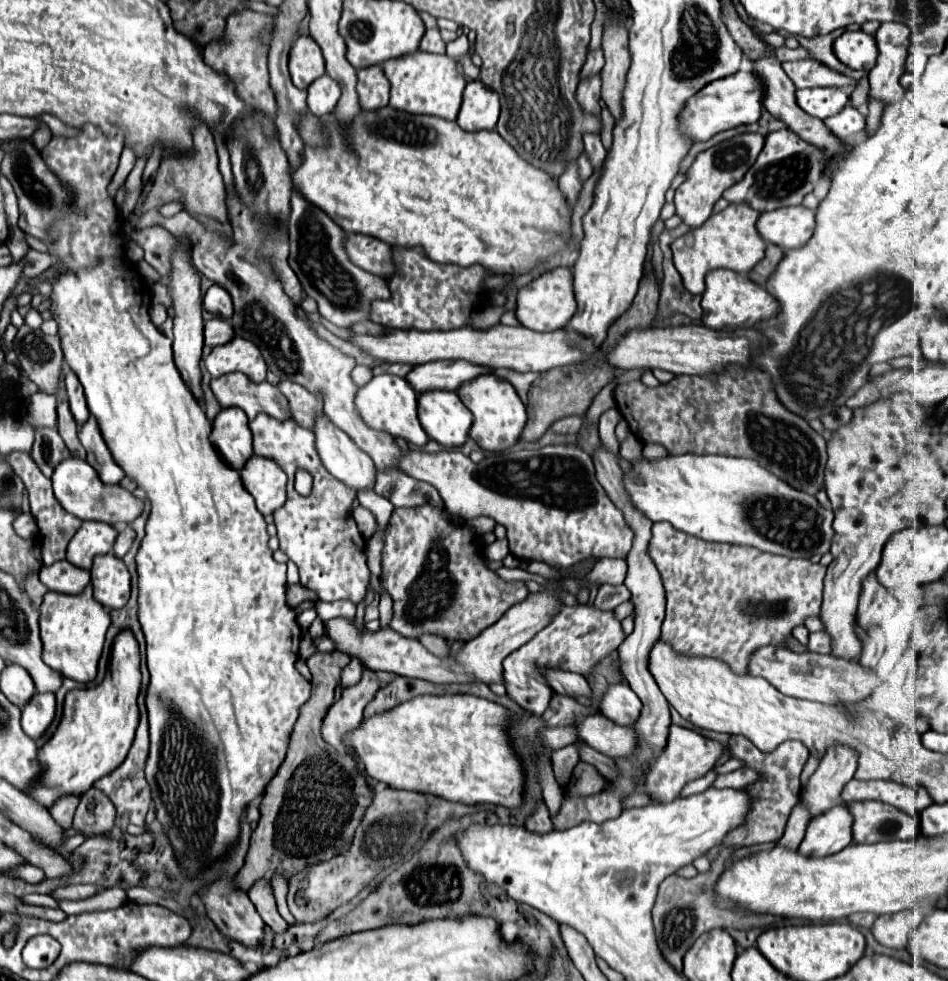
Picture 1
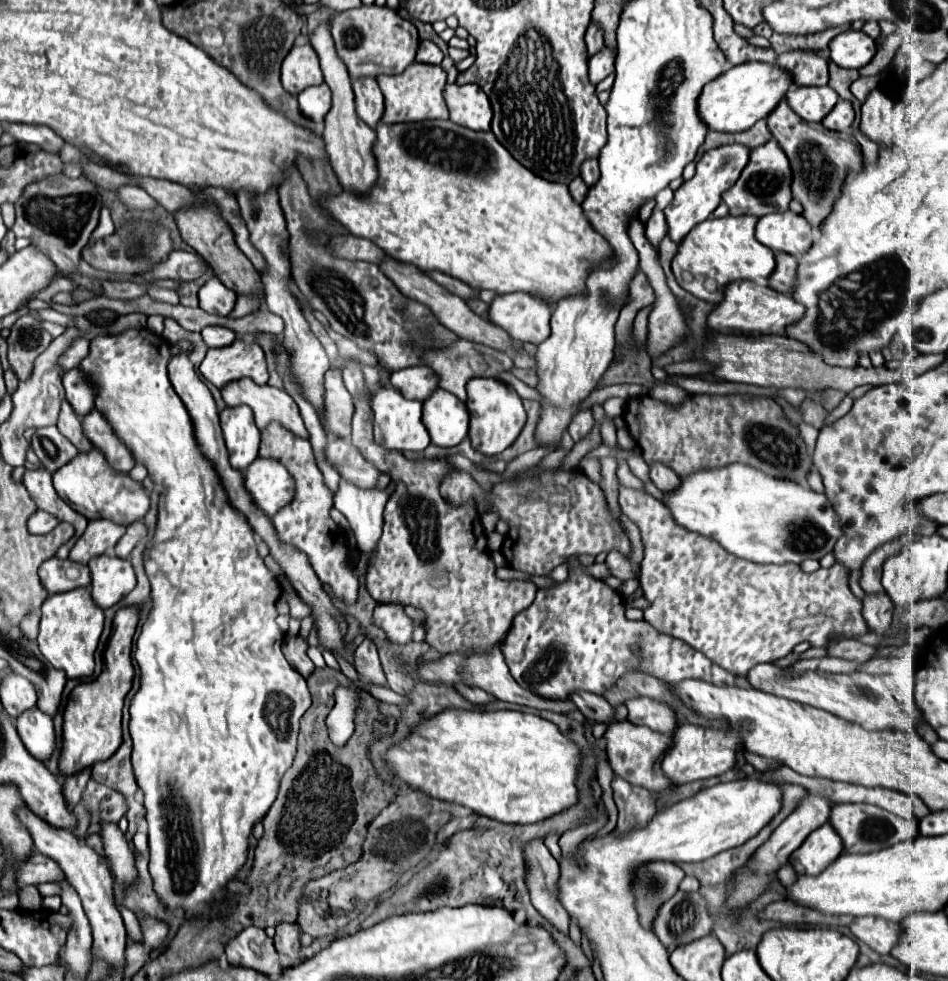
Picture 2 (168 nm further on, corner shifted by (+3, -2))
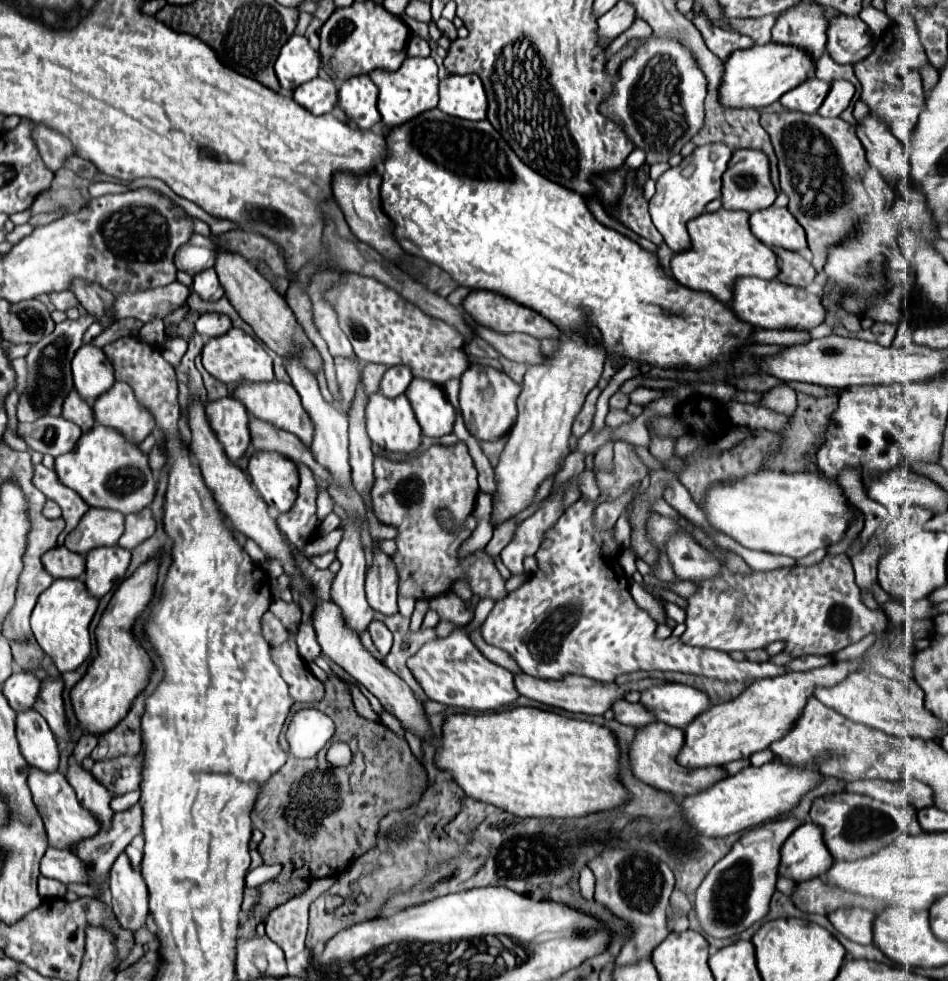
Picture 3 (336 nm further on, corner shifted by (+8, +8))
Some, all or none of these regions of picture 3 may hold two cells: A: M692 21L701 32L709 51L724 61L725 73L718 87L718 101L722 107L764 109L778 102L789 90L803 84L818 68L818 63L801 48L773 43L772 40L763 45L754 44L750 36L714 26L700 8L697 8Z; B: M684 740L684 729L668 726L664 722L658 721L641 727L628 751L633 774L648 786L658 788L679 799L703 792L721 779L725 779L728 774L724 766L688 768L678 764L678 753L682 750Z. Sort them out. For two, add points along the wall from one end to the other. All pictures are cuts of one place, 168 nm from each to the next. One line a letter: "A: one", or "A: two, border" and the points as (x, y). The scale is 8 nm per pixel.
A: two, border (754, 45), (748, 48), (737, 49), (724, 61)
B: one

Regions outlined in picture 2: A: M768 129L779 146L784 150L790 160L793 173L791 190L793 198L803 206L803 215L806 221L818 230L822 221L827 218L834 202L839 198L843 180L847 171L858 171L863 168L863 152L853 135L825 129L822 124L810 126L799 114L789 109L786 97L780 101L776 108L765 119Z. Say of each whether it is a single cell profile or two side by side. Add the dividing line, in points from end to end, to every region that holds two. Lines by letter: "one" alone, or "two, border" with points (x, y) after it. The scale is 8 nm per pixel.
A: one

